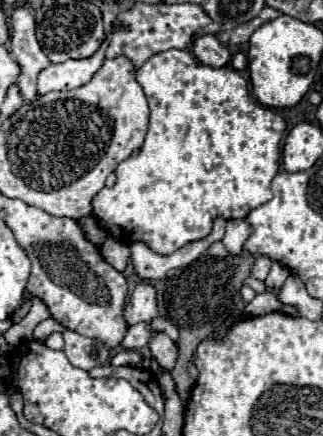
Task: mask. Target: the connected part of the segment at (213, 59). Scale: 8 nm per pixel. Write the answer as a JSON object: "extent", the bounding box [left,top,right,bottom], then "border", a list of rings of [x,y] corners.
{"extent":[194,34,230,66],"border":[[[206,34],[194,40],[194,56],[206,66],[226,66],[230,62],[230,52],[218,42],[216,36]]]}

